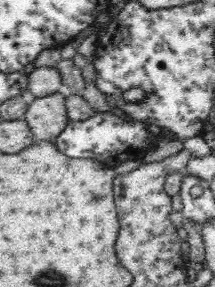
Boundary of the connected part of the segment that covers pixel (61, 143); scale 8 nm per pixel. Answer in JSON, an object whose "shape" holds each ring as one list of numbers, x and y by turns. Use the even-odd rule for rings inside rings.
{"shape":[[118,111,97,112,86,120,69,120,55,137,55,147,69,158,85,158,115,167,125,161,143,159,155,146,155,130,147,122,129,119]]}

